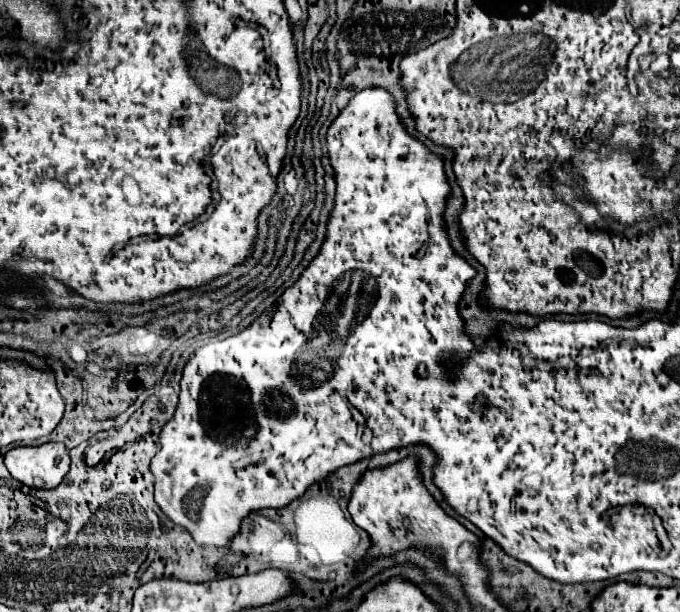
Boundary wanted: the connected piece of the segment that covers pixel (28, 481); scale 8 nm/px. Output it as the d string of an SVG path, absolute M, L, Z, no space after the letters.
M42 443L42 445L26 445L26 447L14 447L4 455L4 465L10 471L10 475L14 479L18 479L20 483L28 485L28 487L36 487L36 489L54 489L56 485L62 483L64 475L68 473L70 467L70 457L68 457L68 449L64 443Z

